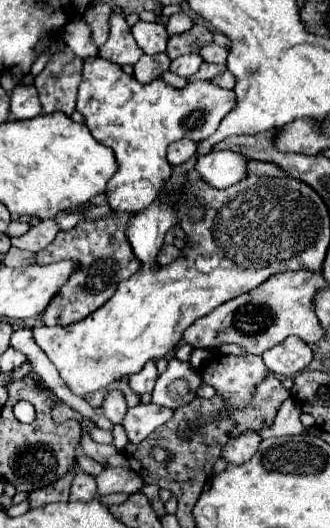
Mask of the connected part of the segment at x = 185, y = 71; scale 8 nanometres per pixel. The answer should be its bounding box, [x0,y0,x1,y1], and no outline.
[168,53,202,77]

